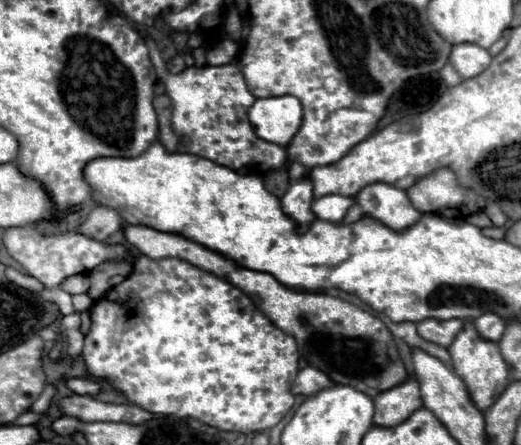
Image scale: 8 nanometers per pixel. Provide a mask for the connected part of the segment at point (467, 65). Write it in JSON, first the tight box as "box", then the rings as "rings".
{"box":[449,45,491,79],"rings":[[[453,45],[449,63],[463,79],[469,79],[477,77],[477,73],[483,73],[489,67],[491,55],[487,49],[481,49],[479,45]]]}

